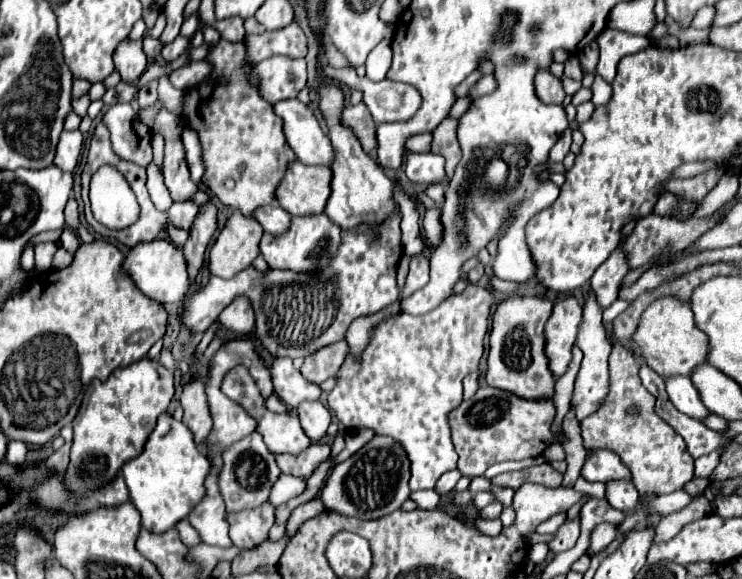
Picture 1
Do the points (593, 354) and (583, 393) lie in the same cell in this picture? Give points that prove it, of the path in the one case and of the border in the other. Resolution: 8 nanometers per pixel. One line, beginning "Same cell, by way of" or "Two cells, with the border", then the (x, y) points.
Same cell, by way of (587, 374)

